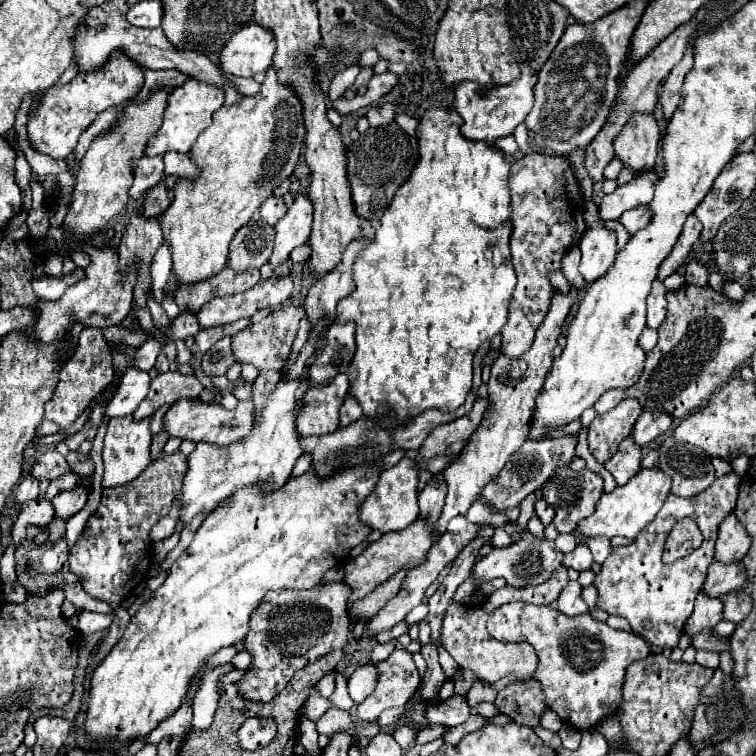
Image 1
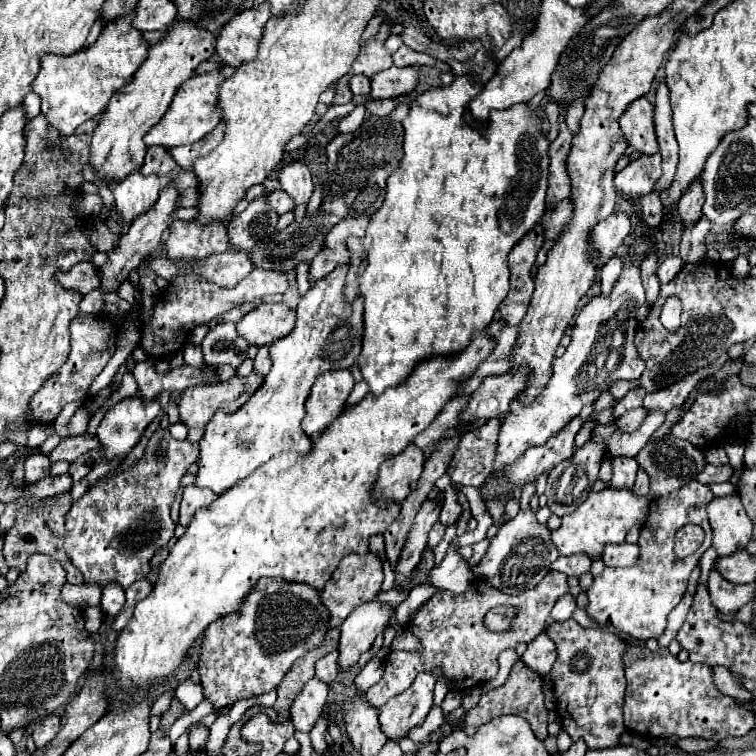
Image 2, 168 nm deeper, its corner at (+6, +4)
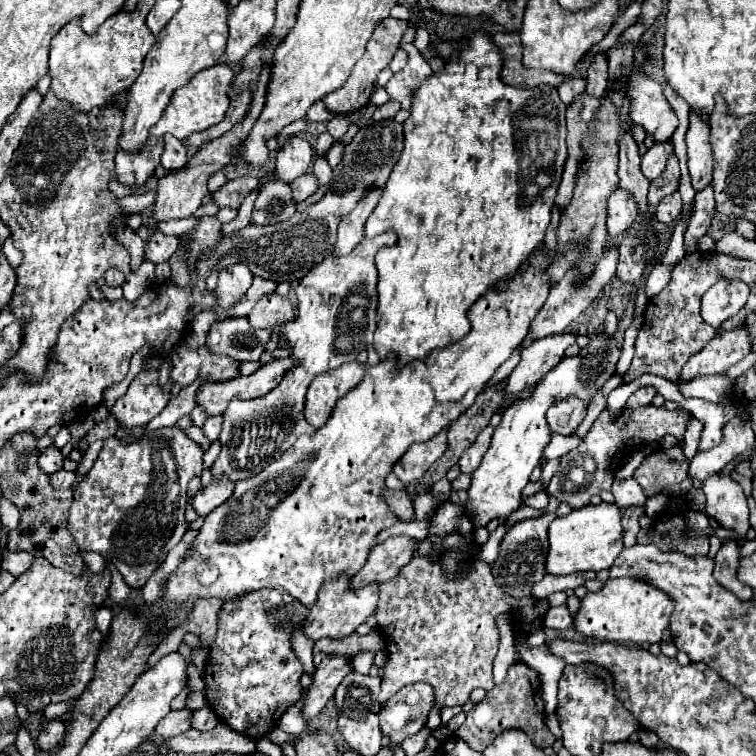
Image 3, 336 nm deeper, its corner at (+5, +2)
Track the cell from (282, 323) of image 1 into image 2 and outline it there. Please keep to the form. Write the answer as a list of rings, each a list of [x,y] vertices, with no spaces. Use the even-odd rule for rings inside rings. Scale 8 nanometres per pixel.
[[[275,303],[275,305],[259,305],[251,313],[247,313],[239,323],[237,323],[237,333],[253,347],[271,347],[273,341],[287,337],[295,329],[295,309],[291,309],[285,303]]]

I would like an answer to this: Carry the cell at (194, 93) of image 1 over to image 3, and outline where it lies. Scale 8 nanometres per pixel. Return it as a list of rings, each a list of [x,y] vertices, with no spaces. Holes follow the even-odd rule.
[[[218,63],[218,65],[212,65],[210,69],[198,71],[184,87],[176,89],[172,93],[168,107],[164,109],[160,121],[150,129],[150,135],[162,137],[162,135],[170,133],[176,139],[184,141],[184,139],[188,139],[188,135],[192,135],[196,131],[206,131],[208,127],[220,123],[224,119],[228,105],[230,105],[230,99],[226,95],[226,87],[230,85],[232,79],[234,79],[234,71],[226,63]]]

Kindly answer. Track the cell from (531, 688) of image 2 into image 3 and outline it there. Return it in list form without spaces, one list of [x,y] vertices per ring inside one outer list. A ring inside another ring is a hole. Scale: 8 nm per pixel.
[[[524,663],[512,665],[508,669],[504,681],[500,685],[496,685],[494,689],[490,689],[486,693],[486,697],[468,711],[464,725],[456,731],[456,737],[466,741],[474,751],[484,751],[500,733],[504,733],[508,729],[524,731],[538,749],[552,747],[556,741],[544,723],[544,701],[540,695],[538,673],[534,673]]]

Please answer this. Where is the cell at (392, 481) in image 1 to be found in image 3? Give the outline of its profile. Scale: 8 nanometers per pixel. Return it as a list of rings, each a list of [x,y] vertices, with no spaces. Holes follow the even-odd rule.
[[[440,431],[438,435],[434,435],[434,439],[426,441],[426,443],[414,443],[410,445],[410,449],[406,451],[406,455],[402,455],[402,459],[398,463],[394,463],[394,473],[402,483],[414,483],[418,481],[436,459],[440,459],[446,451],[448,443],[446,443],[446,431]]]

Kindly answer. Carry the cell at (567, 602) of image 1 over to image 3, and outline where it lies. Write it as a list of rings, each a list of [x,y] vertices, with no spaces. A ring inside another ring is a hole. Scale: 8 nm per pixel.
[[[566,605],[552,607],[552,609],[548,609],[548,611],[546,611],[546,615],[542,617],[542,623],[544,623],[544,627],[548,627],[548,629],[564,631],[564,629],[572,627],[572,615],[568,613]]]

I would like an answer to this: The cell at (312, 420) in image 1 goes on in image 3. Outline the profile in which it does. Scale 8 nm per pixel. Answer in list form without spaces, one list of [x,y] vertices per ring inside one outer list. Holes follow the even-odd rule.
[[[352,361],[344,363],[334,371],[318,375],[318,379],[310,383],[306,393],[306,409],[304,409],[306,421],[316,429],[322,427],[328,421],[336,401],[352,387],[356,387],[362,381],[364,373],[366,365],[360,361]]]

